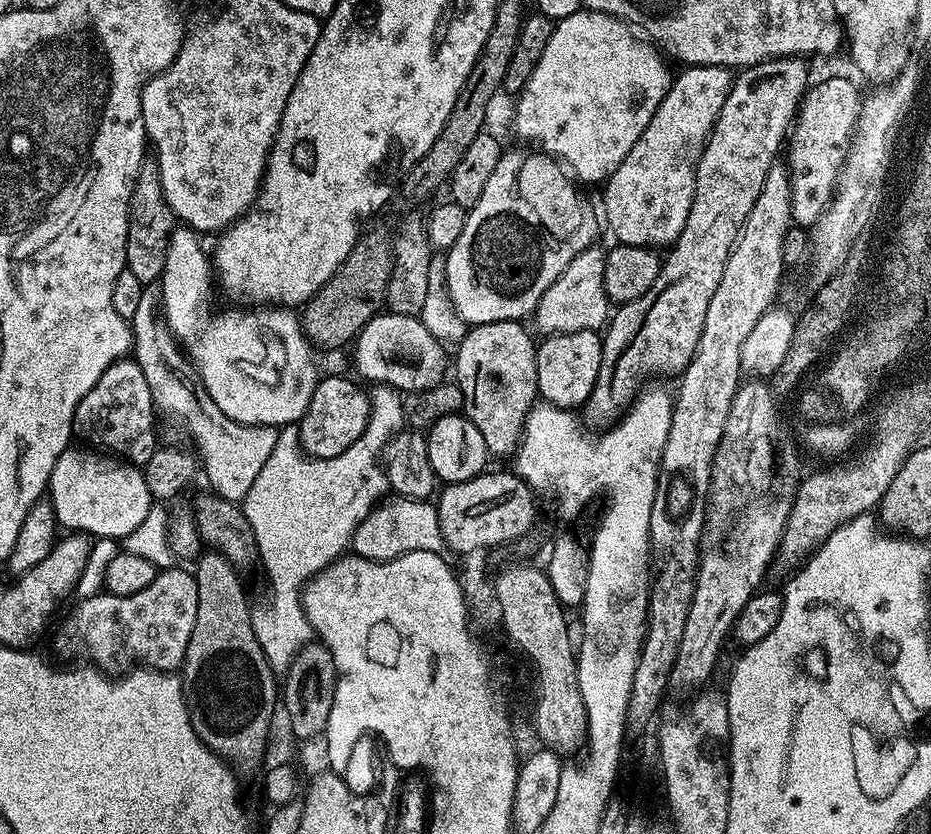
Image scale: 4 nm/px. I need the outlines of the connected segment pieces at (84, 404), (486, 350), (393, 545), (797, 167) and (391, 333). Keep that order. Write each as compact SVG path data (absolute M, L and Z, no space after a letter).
M121 358L104 371L82 402L78 402L72 419L72 431L77 441L123 458L130 464L142 466L150 462L158 447L156 436L152 433L152 412L152 395L150 386L146 386L142 366L138 366L135 359Z
M515 320L477 324L465 331L456 356L454 352L454 380L464 395L463 415L474 422L492 458L511 457L519 448L524 424L538 400L538 344L524 326Z
M389 495L355 528L350 546L355 555L374 561L393 560L402 554L418 550L440 552L443 549L443 540L441 528L438 526L436 507L428 500Z
M828 76L821 84L813 83L804 93L786 144L786 167L792 187L790 210L793 225L805 230L811 229L816 219L828 209L840 169L844 167L844 158L848 155L861 99L862 92L856 89L855 82L844 76Z
M391 310L366 322L360 335L354 341L356 348L356 368L376 386L395 388L401 394L421 392L438 386L445 379L444 371L449 371L450 356L444 353L445 345L435 340L426 330L419 316L407 316Z

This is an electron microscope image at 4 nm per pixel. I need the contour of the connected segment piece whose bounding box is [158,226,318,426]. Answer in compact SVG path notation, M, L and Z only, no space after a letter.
M187 226L173 227L172 236L168 240L168 249L166 250L166 262L164 263L164 273L160 275L158 281L158 289L160 288L160 296L164 299L164 308L162 308L162 315L168 319L168 328L172 331L172 335L176 337L177 341L182 345L183 351L186 353L189 360L192 362L200 380L204 384L204 389L210 394L210 398L214 398L214 403L217 404L218 410L222 410L222 414L226 414L226 418L230 418L239 424L259 424L261 426L283 426L285 424L296 424L304 416L305 410L310 406L310 398L314 394L318 383L318 375L316 376L316 364L312 361L313 347L304 337L304 329L301 321L298 319L295 311L289 310L284 306L264 306L259 310L252 310L256 312L226 312L222 316L204 316L204 299L208 296L208 290L212 284L213 279L210 277L210 256L204 253L204 248L200 245L201 237L193 232Z

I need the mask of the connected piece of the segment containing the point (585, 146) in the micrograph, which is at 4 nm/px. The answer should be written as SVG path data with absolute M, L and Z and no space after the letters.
M581 10L570 14L570 18L555 21L550 34L550 42L546 42L546 50L542 50L542 58L538 58L538 66L534 66L534 74L530 74L526 86L518 94L517 100L520 101L516 104L517 134L525 136L528 140L533 140L536 144L541 144L545 148L545 150L543 149L545 153L553 152L554 155L561 156L561 158L556 158L563 161L569 169L572 167L576 171L578 179L585 180L588 184L598 183L597 185L607 181L612 172L618 170L622 158L626 158L626 154L630 154L630 149L634 147L634 142L638 142L642 130L646 130L646 126L650 126L650 118L654 118L654 110L658 110L662 98L666 98L674 79L674 72L668 69L669 61L662 55L661 49L655 43L649 42L647 39L639 40L639 38L644 39L637 35L625 21L615 16L607 16L604 12Z

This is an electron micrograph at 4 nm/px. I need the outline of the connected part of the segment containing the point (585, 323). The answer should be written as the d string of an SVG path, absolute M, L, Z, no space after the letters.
M593 246L582 250L574 262L562 270L562 274L542 294L534 313L535 331L544 336L570 334L578 330L595 332L603 329L610 319L610 301L604 289L605 249Z

